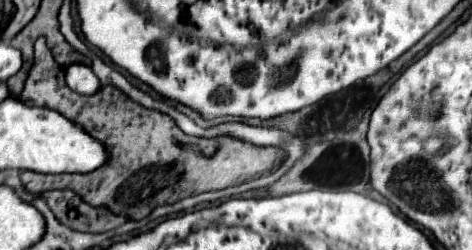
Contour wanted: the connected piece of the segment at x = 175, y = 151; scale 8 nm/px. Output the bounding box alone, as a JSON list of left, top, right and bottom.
[20,38,284,220]

